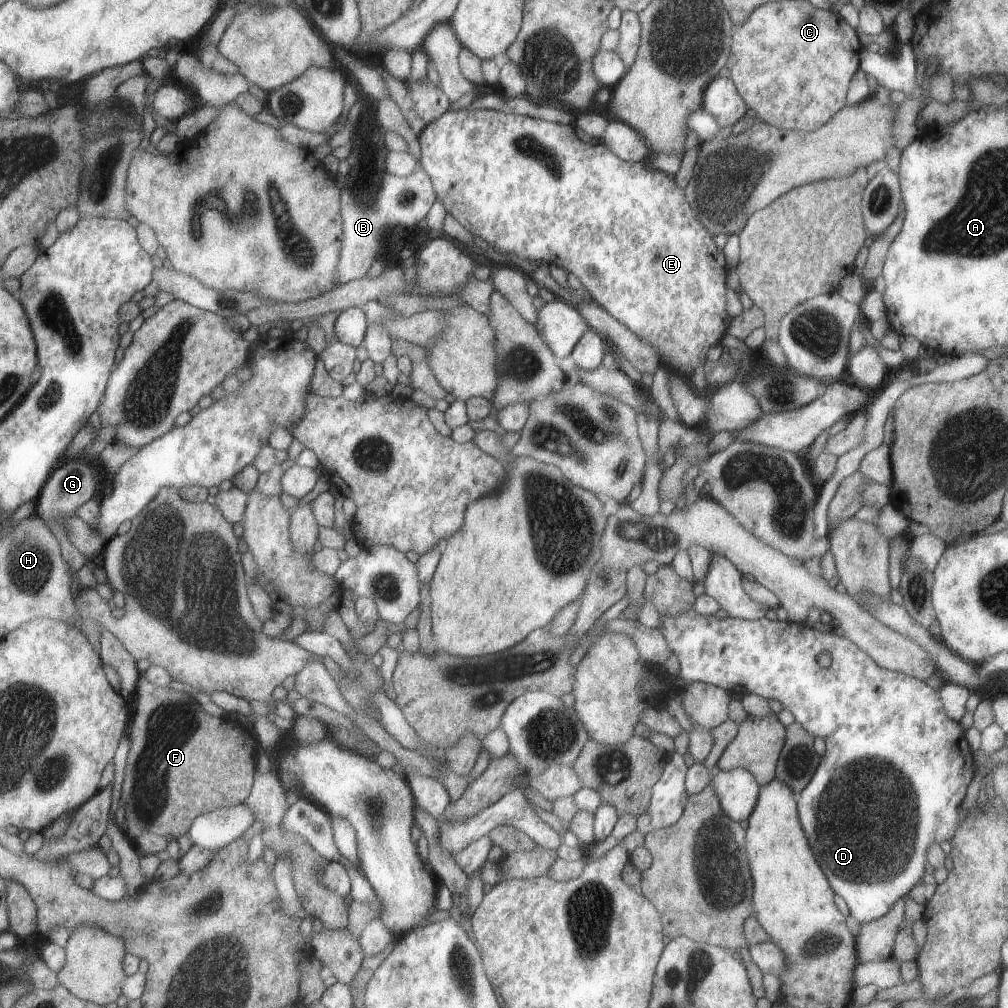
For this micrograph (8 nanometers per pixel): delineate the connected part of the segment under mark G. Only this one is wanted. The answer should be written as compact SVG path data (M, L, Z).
M77 458L72 460L65 459L49 477L46 485L42 488L41 494L37 499L37 515L44 520L44 523L50 527L54 537L60 542L61 554L67 560L73 571L73 584L71 587L75 600L80 597L85 590L80 587L78 572L83 565L88 562L87 559L70 542L67 534L67 519L77 515L77 509L84 505L88 500L96 497L96 486L98 486L98 472L94 470L94 465Z

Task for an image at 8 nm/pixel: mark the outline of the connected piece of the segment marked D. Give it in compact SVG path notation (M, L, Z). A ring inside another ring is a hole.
M693 609L674 617L661 616L661 619L663 636L666 638L671 651L679 658L681 663L680 674L673 678L671 683L688 685L692 682L701 681L719 687L728 694L744 696L753 693L766 700L775 699L781 705L784 705L784 709L788 709L794 715L796 722L809 734L824 739L827 747L826 754L821 758L814 777L798 796L798 819L820 869L824 872L834 893L840 895L846 901L851 916L861 924L886 916L900 898L905 899L910 890L923 881L922 876L926 872L926 850L934 844L941 844L945 841L952 842L958 826L961 804L966 796L966 790L968 790L968 786L975 776L977 755L966 741L965 728L960 725L960 722L952 720L946 714L939 690L930 687L923 680L882 668L867 653L860 650L854 642L851 642L836 630L824 633L816 630L816 628L808 627L806 624L780 621L779 619L777 622L772 622L766 617L756 621L739 620L731 617L720 620L714 615L701 616L695 614ZM821 653L831 655L830 667L819 666L817 659Z

